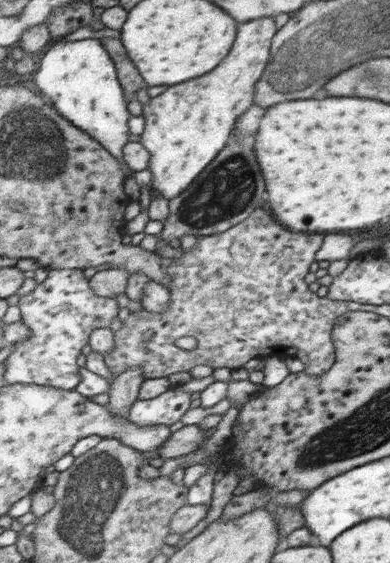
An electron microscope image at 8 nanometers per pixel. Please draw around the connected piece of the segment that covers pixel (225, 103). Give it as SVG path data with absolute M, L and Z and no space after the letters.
M273 17L260 18L238 26L237 39L226 60L214 72L198 80L168 87L143 105L145 130L141 143L150 151L152 187L168 200L181 195L221 154L234 134L235 125L254 106L254 86L262 74L278 71L270 60L270 46L278 32Z

